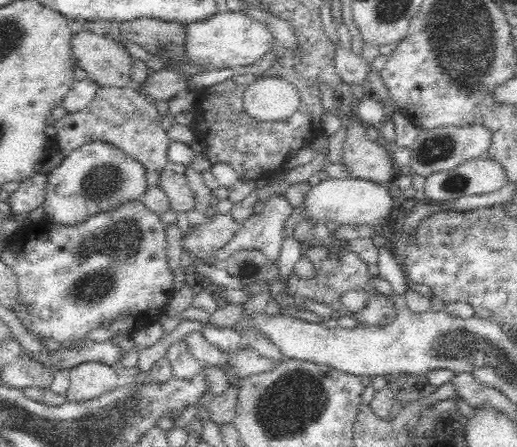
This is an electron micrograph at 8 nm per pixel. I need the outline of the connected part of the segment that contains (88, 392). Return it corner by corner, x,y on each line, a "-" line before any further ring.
98,361
80,363
69,369
70,387
65,395
66,401
89,400
116,389
115,366
104,365

